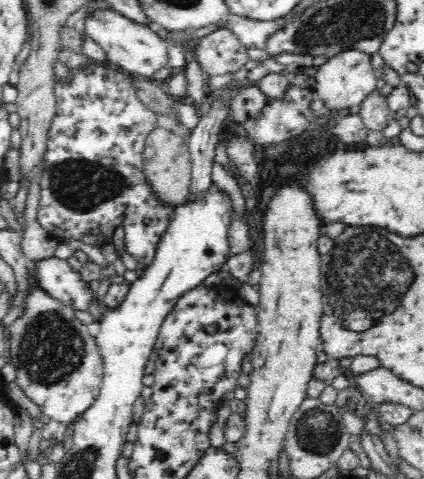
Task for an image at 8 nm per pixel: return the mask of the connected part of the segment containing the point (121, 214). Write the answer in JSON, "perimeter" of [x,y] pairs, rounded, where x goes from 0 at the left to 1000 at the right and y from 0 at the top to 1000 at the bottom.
{"perimeter":[[[226,132],[167,148],[167,173],[139,171],[130,182],[137,223],[92,361],[101,397],[90,463],[120,495],[182,499],[238,526],[264,505],[267,486],[285,474],[295,486],[292,518],[300,532],[309,532],[323,557],[340,566],[366,549],[384,495],[417,453],[417,430],[389,422],[340,361],[337,303],[342,286],[370,261],[370,238],[335,217],[314,190],[309,163],[288,152]]]}

